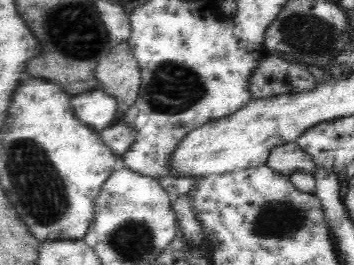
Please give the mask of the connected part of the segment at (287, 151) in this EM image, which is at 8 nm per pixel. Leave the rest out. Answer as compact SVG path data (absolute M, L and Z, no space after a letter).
M297 142L280 144L272 148L267 164L279 175L286 175L287 177L295 172L314 175L317 168L312 157L300 148Z

